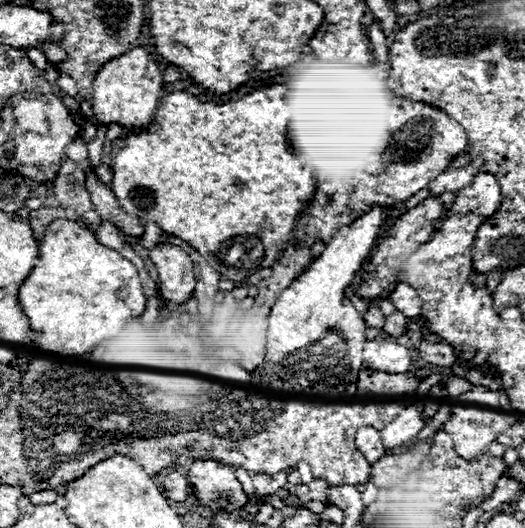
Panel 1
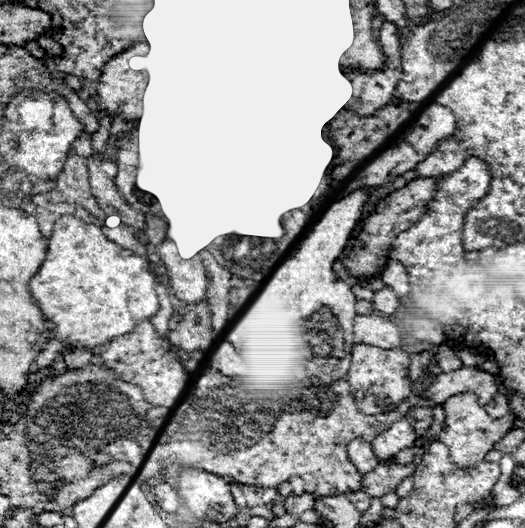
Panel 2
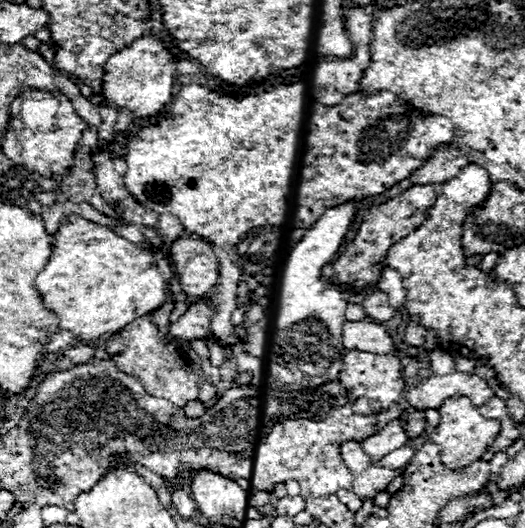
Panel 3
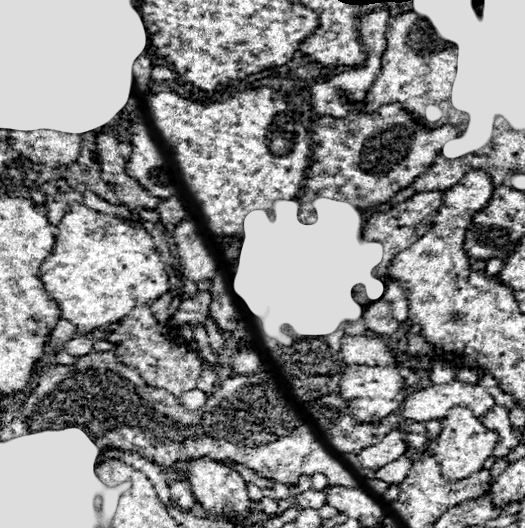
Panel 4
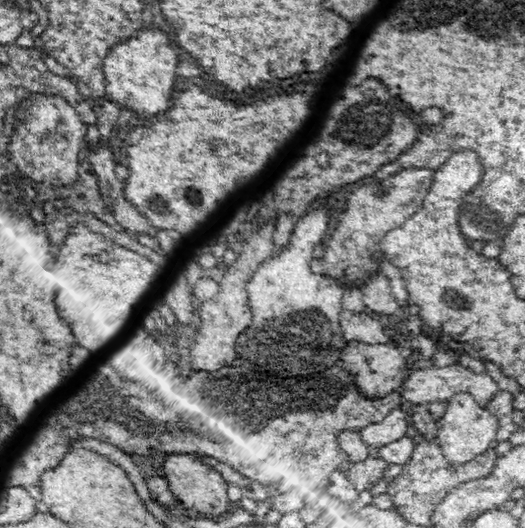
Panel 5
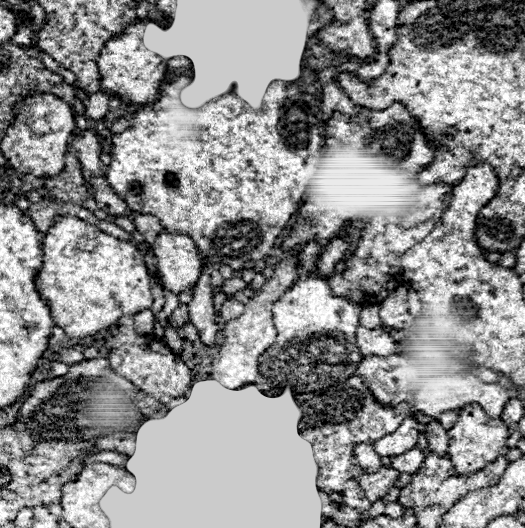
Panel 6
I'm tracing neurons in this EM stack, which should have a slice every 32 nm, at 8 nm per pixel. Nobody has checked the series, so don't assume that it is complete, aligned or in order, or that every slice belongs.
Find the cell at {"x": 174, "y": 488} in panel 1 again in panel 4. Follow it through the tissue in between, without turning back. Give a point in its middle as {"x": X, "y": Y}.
{"x": 181, "y": 496}

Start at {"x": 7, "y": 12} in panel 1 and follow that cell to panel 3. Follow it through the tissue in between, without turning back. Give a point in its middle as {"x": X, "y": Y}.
{"x": 2, "y": 24}

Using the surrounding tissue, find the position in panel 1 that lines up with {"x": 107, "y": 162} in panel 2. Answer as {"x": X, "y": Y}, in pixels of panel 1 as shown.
{"x": 102, "y": 166}

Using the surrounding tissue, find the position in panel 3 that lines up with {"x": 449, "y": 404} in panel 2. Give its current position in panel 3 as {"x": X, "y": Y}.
{"x": 442, "y": 407}

